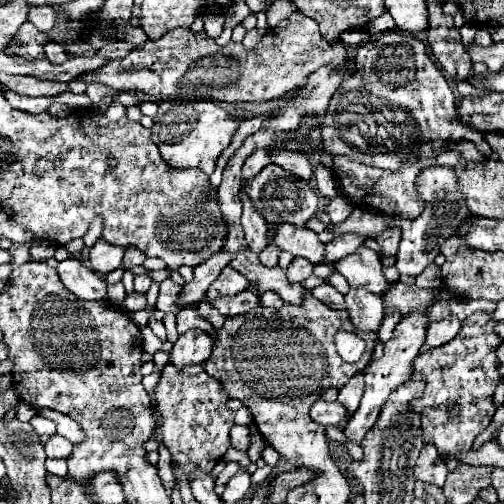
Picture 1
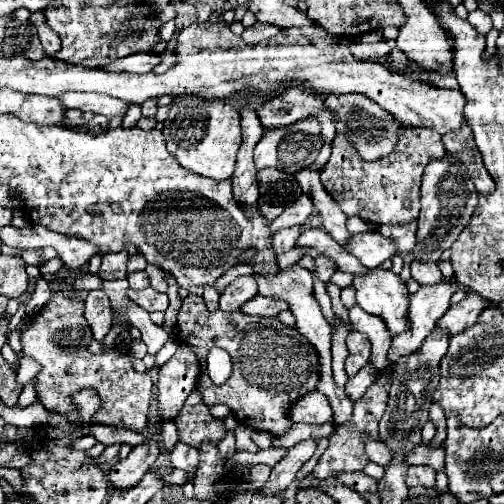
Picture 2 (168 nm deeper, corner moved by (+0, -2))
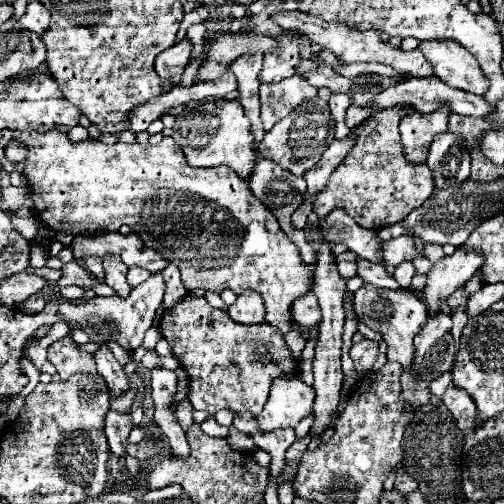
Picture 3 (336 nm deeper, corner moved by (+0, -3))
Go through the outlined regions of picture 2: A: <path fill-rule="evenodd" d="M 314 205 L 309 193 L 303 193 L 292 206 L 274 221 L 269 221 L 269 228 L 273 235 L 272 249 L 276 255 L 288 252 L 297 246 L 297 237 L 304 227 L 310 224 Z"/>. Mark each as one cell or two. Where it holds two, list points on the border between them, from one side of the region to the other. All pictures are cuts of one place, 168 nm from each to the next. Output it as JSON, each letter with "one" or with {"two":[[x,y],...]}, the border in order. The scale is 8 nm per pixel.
{"A":{"two":[[305,226],[295,224],[283,227],[272,234]]}}

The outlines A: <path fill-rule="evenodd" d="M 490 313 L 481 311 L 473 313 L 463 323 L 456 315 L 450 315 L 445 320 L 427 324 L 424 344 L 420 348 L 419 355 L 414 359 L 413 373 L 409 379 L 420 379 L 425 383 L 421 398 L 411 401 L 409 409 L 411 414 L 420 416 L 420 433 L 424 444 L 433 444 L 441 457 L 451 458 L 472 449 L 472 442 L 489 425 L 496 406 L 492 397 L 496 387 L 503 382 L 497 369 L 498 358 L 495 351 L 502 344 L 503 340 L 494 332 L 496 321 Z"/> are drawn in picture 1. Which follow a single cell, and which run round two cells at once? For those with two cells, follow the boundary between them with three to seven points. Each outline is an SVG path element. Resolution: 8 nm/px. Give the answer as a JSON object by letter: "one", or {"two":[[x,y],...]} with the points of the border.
{"A":{"two":[[462,323],[454,337],[442,345],[420,353]]}}

